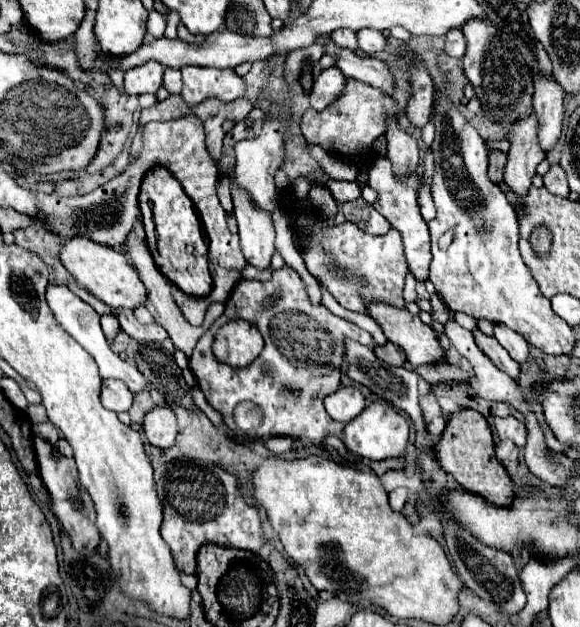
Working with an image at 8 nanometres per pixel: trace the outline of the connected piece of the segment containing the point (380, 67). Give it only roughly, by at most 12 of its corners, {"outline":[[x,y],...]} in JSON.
{"outline":[[331,36],[317,38],[345,78],[393,94],[385,62],[361,58],[337,46]]}

